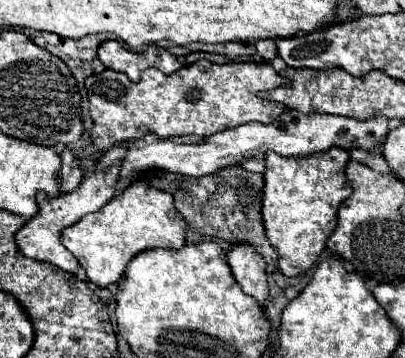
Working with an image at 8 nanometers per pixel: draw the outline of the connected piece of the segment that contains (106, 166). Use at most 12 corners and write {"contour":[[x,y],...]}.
{"contour":[[126,144],[98,158],[68,194],[36,194],[40,212],[16,234],[24,256],[76,274],[62,230],[98,212],[138,174],[120,178]]}

